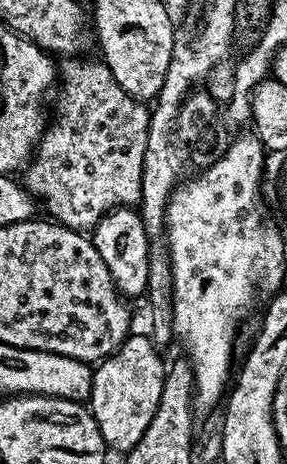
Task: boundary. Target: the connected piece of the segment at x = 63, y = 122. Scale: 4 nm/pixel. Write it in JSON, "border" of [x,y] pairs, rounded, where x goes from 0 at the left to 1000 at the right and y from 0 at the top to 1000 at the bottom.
{"border":[[[244,125],[209,147],[202,244],[146,289],[111,343],[87,356],[84,403],[136,442],[164,448],[171,472],[226,491],[314,496],[404,448],[477,442],[495,427],[502,328],[516,315],[526,235],[429,194],[352,127]]]}

